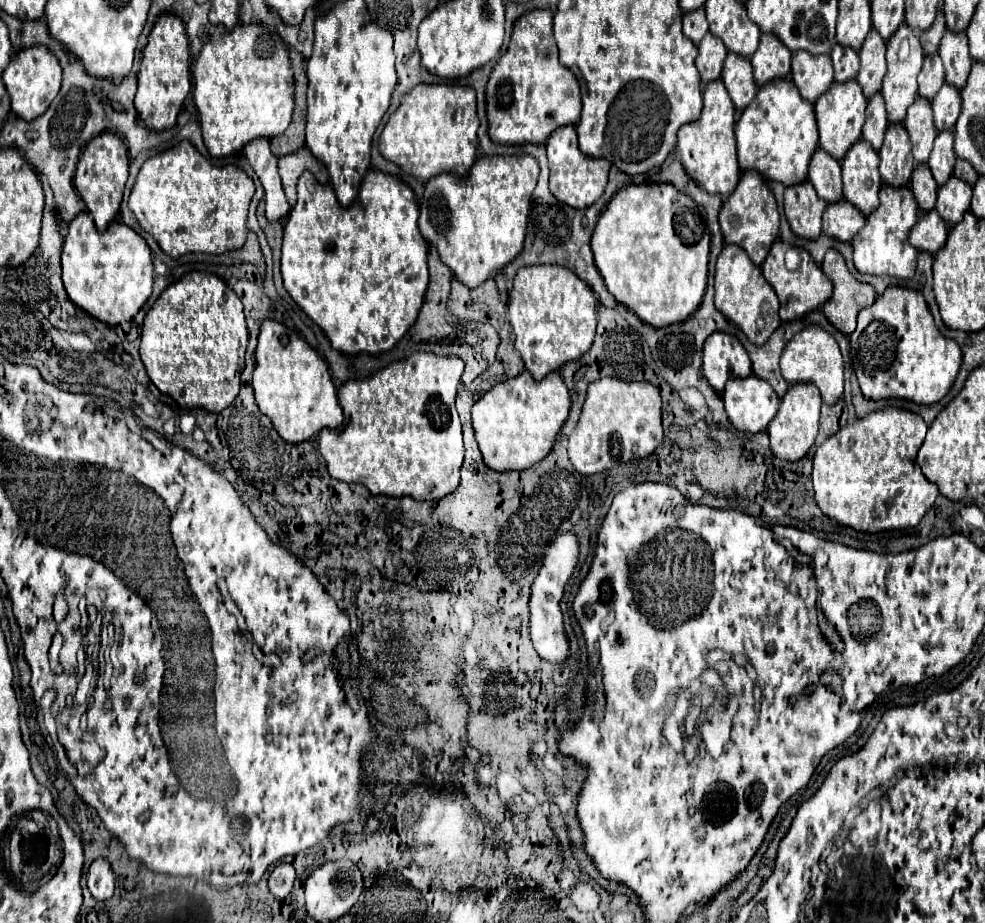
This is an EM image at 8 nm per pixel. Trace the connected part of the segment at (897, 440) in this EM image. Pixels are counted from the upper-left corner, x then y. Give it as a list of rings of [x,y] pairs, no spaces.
[[[884,407],[868,413],[862,419],[856,419],[854,423],[828,437],[814,455],[812,481],[818,507],[836,523],[858,531],[876,533],[884,529],[906,529],[918,525],[918,521],[938,497],[936,483],[928,481],[916,463],[916,453],[926,437],[926,431],[928,427],[920,415],[900,407]]]

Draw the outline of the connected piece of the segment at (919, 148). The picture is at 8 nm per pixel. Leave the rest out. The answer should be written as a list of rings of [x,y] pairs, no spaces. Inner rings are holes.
[[[918,97],[912,107],[908,107],[904,127],[912,141],[912,155],[918,163],[926,163],[932,151],[932,143],[936,137],[936,127],[932,121],[930,101]]]

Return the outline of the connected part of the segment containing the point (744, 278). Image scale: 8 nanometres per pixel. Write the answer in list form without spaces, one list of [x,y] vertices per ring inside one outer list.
[[[724,245],[722,253],[718,255],[714,289],[716,289],[714,295],[716,309],[724,317],[734,321],[754,345],[764,345],[768,337],[774,333],[774,329],[780,325],[778,297],[764,279],[764,275],[760,273],[760,267],[748,259],[748,255],[744,253],[744,249],[740,249],[740,245]]]

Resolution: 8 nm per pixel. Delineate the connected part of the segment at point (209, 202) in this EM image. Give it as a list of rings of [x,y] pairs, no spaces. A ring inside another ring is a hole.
[[[190,141],[144,161],[128,207],[170,257],[184,253],[224,253],[246,241],[246,215],[254,195],[252,179],[236,165],[214,167]]]

